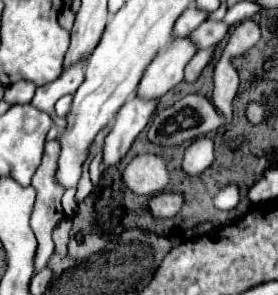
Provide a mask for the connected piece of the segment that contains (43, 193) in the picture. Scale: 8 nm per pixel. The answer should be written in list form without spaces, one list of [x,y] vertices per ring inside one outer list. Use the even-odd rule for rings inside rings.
[[[57,140],[45,144],[43,162],[37,168],[33,176],[33,188],[37,190],[37,200],[31,216],[31,228],[37,238],[37,254],[35,254],[35,270],[43,270],[49,256],[53,254],[53,240],[51,232],[53,228],[65,218],[65,212],[61,208],[61,196],[63,186],[55,182],[55,170],[59,160],[61,146]]]

